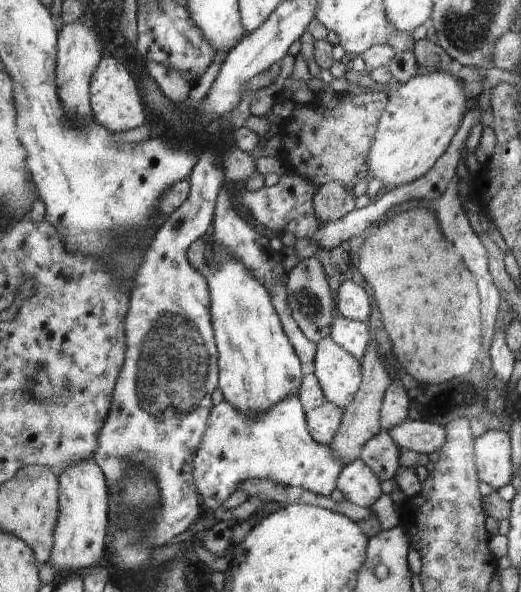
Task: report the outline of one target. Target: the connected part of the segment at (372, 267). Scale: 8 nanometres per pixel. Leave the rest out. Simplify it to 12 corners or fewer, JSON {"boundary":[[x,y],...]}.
{"boundary":[[426,208],[360,248],[393,353],[418,382],[471,373],[474,276]]}

